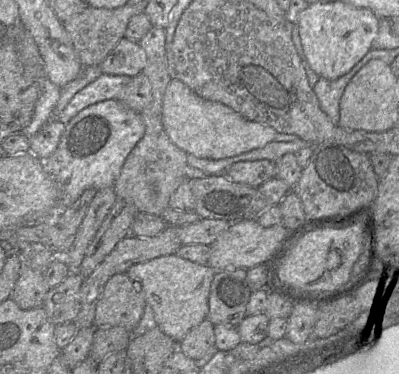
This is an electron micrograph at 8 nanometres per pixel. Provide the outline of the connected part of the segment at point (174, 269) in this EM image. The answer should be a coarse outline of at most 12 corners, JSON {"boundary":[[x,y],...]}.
{"boundary":[[173,253],[126,273],[178,344],[207,318],[215,270]]}

